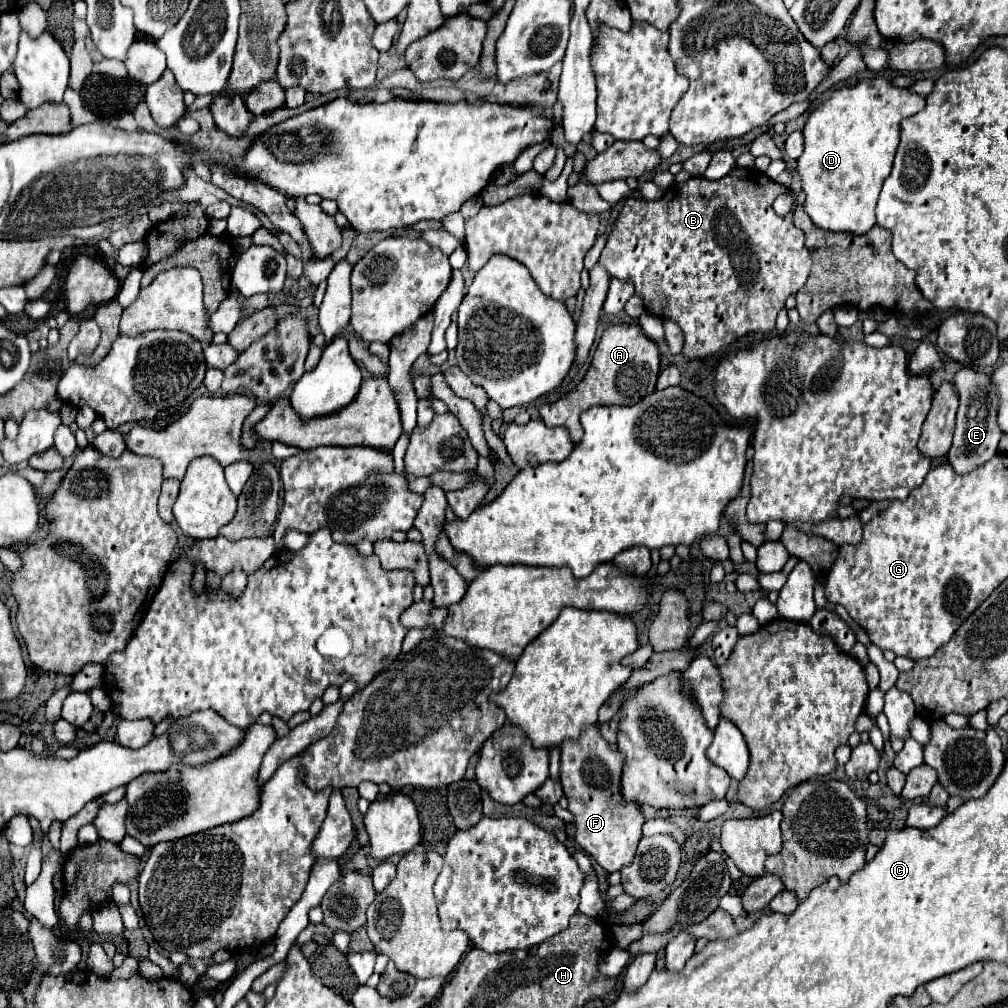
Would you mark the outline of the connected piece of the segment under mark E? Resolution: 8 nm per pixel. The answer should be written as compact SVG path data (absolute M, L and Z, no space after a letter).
M959 370L955 374L953 384L955 384L955 390L959 392L961 404L959 404L959 412L957 412L953 446L947 452L947 460L957 474L969 474L971 470L975 470L975 468L983 466L987 460L991 460L997 452L999 438L1003 436L997 426L999 398L995 394L995 388L989 382L989 376L981 374L981 372Z

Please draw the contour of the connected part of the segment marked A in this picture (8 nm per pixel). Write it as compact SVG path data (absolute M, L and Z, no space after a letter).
M627 324L609 326L597 344L593 362L585 378L567 396L559 398L553 404L541 406L541 418L549 428L557 428L557 426L567 428L571 442L577 444L583 436L583 430L579 424L581 412L585 412L591 406L637 404L641 398L645 398L655 390L657 374L659 374L659 350L655 342L649 340L639 326L627 326Z

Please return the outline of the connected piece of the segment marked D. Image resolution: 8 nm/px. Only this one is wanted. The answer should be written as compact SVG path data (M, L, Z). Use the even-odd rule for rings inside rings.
M885 76L863 78L853 86L835 90L823 104L811 110L805 128L805 150L797 160L797 174L805 192L805 212L815 226L831 232L865 234L875 226L875 204L881 192L883 180L889 176L893 158L899 146L899 124L903 118L917 114L925 106L925 96L915 94L907 88L895 88Z

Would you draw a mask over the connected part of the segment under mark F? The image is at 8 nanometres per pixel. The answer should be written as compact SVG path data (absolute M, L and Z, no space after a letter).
M593 724L577 740L561 744L561 784L569 800L569 812L575 816L575 844L593 858L605 872L619 872L635 858L637 844L643 838L643 810L635 802L619 802L619 778L623 756L611 746Z

